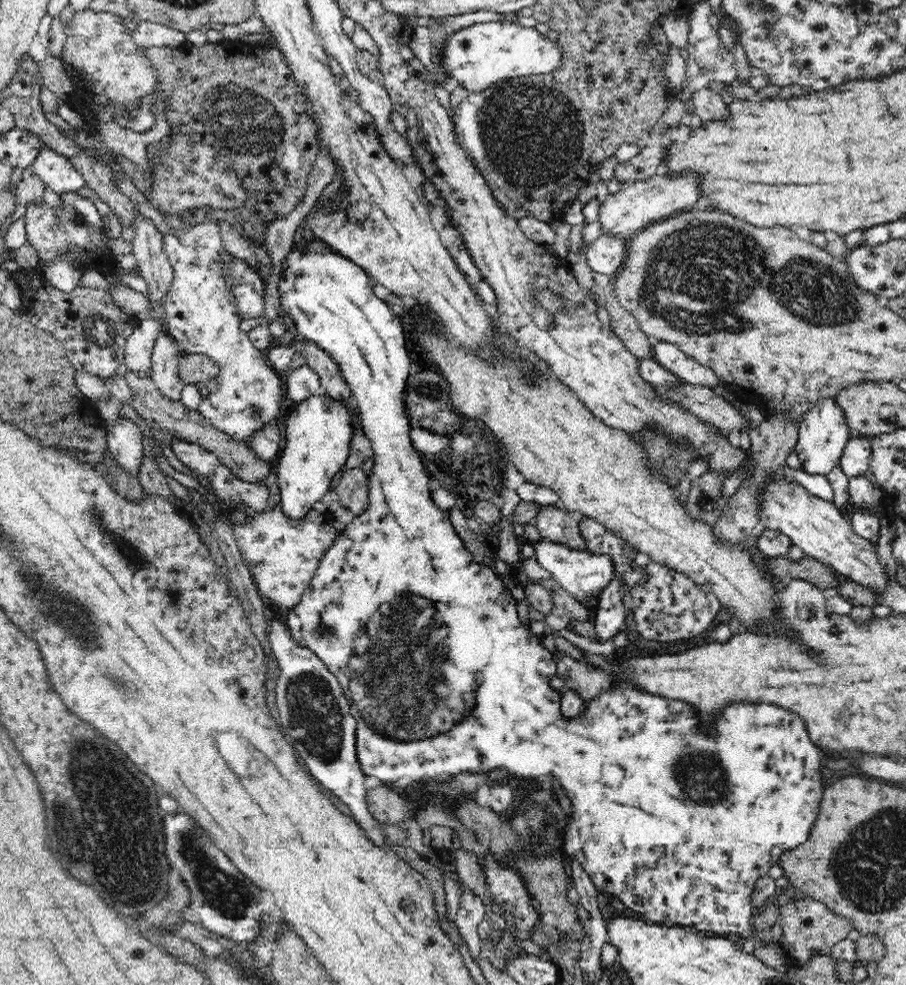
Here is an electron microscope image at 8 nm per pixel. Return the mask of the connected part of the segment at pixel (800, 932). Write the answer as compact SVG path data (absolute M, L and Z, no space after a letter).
M803 897L801 900L790 901L778 908L780 925L783 930L781 945L793 962L808 962L814 957L828 957L831 948L841 940L848 939L852 932L850 923L834 914L825 904Z

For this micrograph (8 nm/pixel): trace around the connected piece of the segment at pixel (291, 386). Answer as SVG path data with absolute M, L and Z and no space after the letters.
M302 365L297 369L289 371L285 375L285 389L287 396L295 404L310 398L323 386L319 374L308 365Z

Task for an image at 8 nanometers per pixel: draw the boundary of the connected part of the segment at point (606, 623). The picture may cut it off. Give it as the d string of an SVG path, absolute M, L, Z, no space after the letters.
M619 575L612 580L598 601L594 629L596 640L602 644L613 640L620 629L624 628L622 624L625 623L628 608L624 606L620 598L621 577Z

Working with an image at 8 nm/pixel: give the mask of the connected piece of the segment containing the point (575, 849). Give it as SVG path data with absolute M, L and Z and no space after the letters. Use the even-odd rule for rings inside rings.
M301 233L285 260L279 284L282 313L292 318L302 338L315 342L338 365L338 370L346 381L347 390L351 392L348 404L356 411L357 425L360 426L360 432L364 437L370 441L372 449L373 466L370 468L370 473L366 474L366 508L355 515L353 521L338 534L334 544L322 557L302 600L290 609L287 616L293 641L318 654L318 657L338 678L345 695L352 703L352 715L358 725L357 748L362 770L368 776L376 776L382 783L394 783L402 776L420 781L435 776L458 776L460 772L488 774L492 770L506 770L508 774L514 774L518 778L530 778L540 774L558 776L558 782L570 792L570 800L574 800L574 812L566 833L567 864L578 862L600 892L614 895L625 904L630 914L655 924L664 924L667 927L695 927L700 933L751 938L753 925L750 922L752 920L750 902L756 882L768 876L770 868L779 865L786 853L791 853L804 844L810 838L812 827L817 822L825 791L821 780L820 761L822 752L826 750L818 748L808 734L806 722L790 708L766 704L766 702L762 704L746 702L746 700L730 702L720 708L716 718L710 720L710 728L706 728L702 724L700 712L690 702L670 700L670 698L666 700L662 696L650 694L646 689L642 689L642 686L634 684L628 676L622 676L614 685L608 686L606 691L589 699L589 703L584 707L586 710L581 711L578 716L568 718L562 714L561 692L550 686L551 679L558 674L559 658L556 652L546 650L542 636L531 633L531 630L520 621L516 607L517 600L506 587L502 576L496 573L490 563L474 560L453 525L450 511L442 510L434 500L434 478L431 478L422 462L421 454L413 445L414 414L410 413L408 399L406 399L409 392L410 356L406 352L404 322L400 319L401 316L390 310L390 306L383 299L374 294L369 276L370 274L366 273L361 265L337 252L336 248L330 246L321 237ZM319 623L326 627L334 627L334 634L324 638L318 636Z

